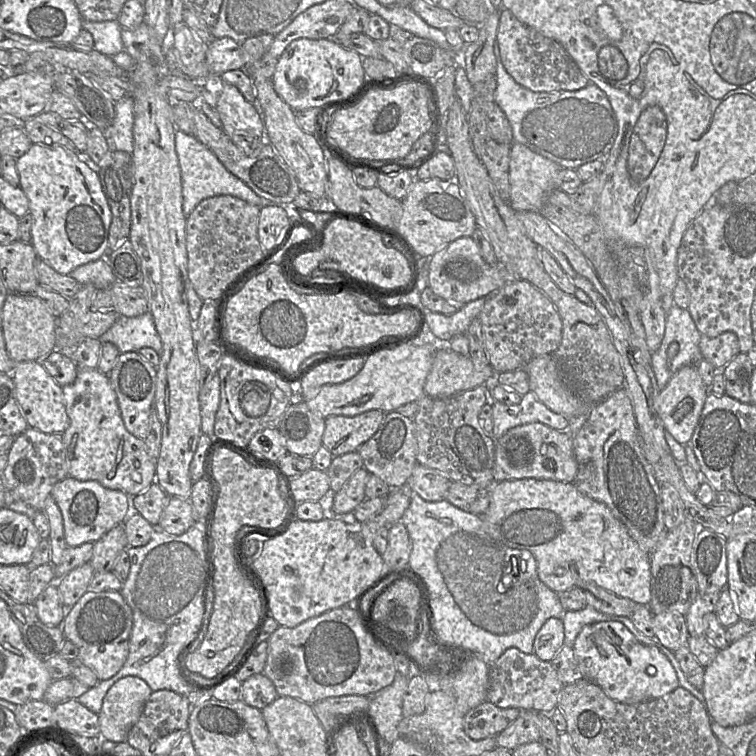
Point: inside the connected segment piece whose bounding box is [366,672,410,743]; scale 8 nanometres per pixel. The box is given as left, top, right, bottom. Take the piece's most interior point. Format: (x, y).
(385, 708)

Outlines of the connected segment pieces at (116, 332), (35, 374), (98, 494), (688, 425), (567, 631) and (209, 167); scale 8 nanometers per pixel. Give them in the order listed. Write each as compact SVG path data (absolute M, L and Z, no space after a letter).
M150 312L136 317L119 316L116 322L98 339L102 343L114 344L120 353L138 352L144 347L152 348L159 356L162 352L162 342Z
M38 361L15 364L12 379L20 412L28 426L47 434L63 434L69 426L69 417L63 397L63 386L59 385Z
M71 476L57 482L50 496L62 513L65 541L68 547L88 542L95 543L115 526L124 524L132 497L124 492L106 488L97 481L80 481Z
M688 365L676 372L656 396L655 410L663 422L666 432L680 444L687 445L691 439L709 394L710 391L699 375L697 366Z
M586 606L577 611L566 611L563 618L565 644L572 647L576 637L582 628L588 624L604 621L617 621L624 624L631 632L638 630L629 617L608 615L597 611L596 609Z
M177 130L175 134L175 148L179 160L182 184L182 209L187 217L204 199L213 196L230 195L257 207L275 205L267 203L255 194L240 179L232 175L218 160L215 154L202 144L194 135Z

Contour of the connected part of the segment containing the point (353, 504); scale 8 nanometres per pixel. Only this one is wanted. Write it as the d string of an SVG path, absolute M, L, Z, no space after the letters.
M364 468L357 470L342 488L333 494L333 514L352 513L366 499L365 487L369 475Z

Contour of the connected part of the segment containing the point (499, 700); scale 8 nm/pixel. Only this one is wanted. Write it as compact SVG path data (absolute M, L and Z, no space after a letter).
M509 648L489 665L488 702L501 708L537 712L551 712L557 707L564 684L550 661L543 661L535 654L526 654L517 648Z

